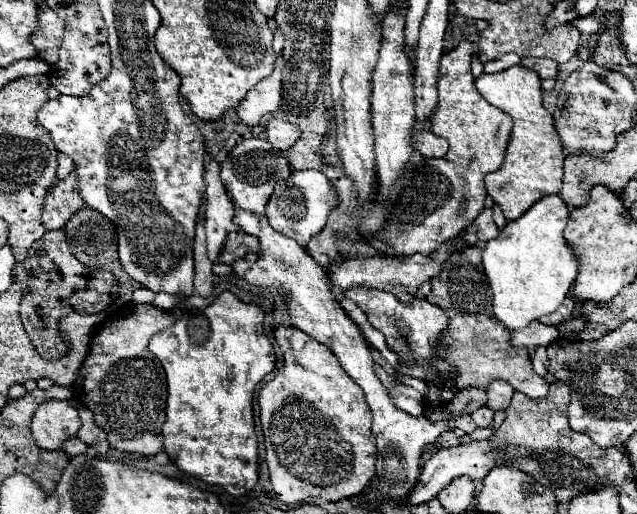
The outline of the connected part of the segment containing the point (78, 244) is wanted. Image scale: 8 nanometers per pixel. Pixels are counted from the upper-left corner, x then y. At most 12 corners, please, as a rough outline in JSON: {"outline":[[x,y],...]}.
{"outline":[[82,207],[66,225],[74,257],[110,271],[120,297],[132,299],[138,281],[118,261],[116,227]]}

